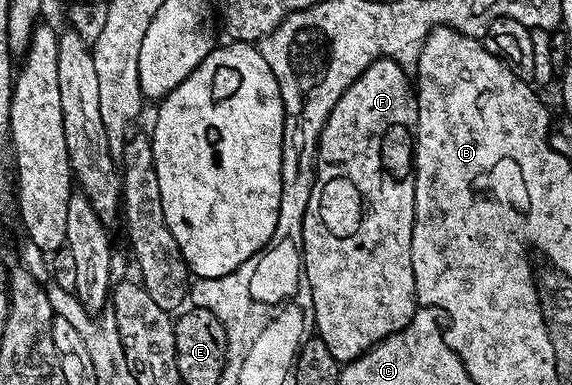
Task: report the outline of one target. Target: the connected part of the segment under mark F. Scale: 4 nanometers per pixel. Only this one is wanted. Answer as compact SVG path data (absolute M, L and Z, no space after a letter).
M387 57L374 60L360 76L355 79L338 97L326 125L322 129L319 141L316 142L316 180L312 182L312 192L308 208L304 214L302 225L302 241L304 242L304 272L308 278L308 288L312 290L314 301L314 317L316 318L315 334L326 341L326 349L334 353L334 357L342 365L354 361L371 347L377 347L386 337L401 331L414 317L418 310L416 286L414 285L414 265L410 261L410 245L414 229L414 156L416 153L416 126L418 125L418 105L413 80L409 72L399 67L393 59Z

